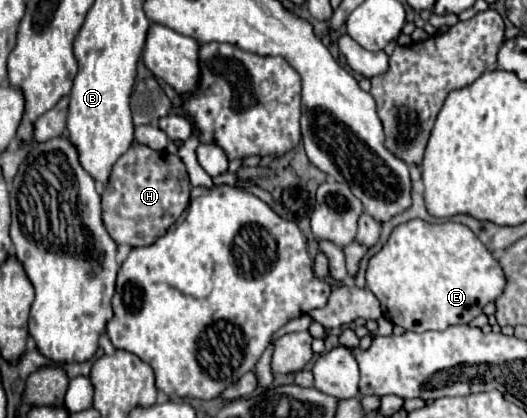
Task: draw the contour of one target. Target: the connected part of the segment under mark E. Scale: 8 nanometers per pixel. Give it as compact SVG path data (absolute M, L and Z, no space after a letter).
M410 220L396 226L384 248L370 258L366 284L378 296L382 312L392 324L426 332L444 330L452 324L470 324L488 302L502 294L506 276L492 252L468 226Z

